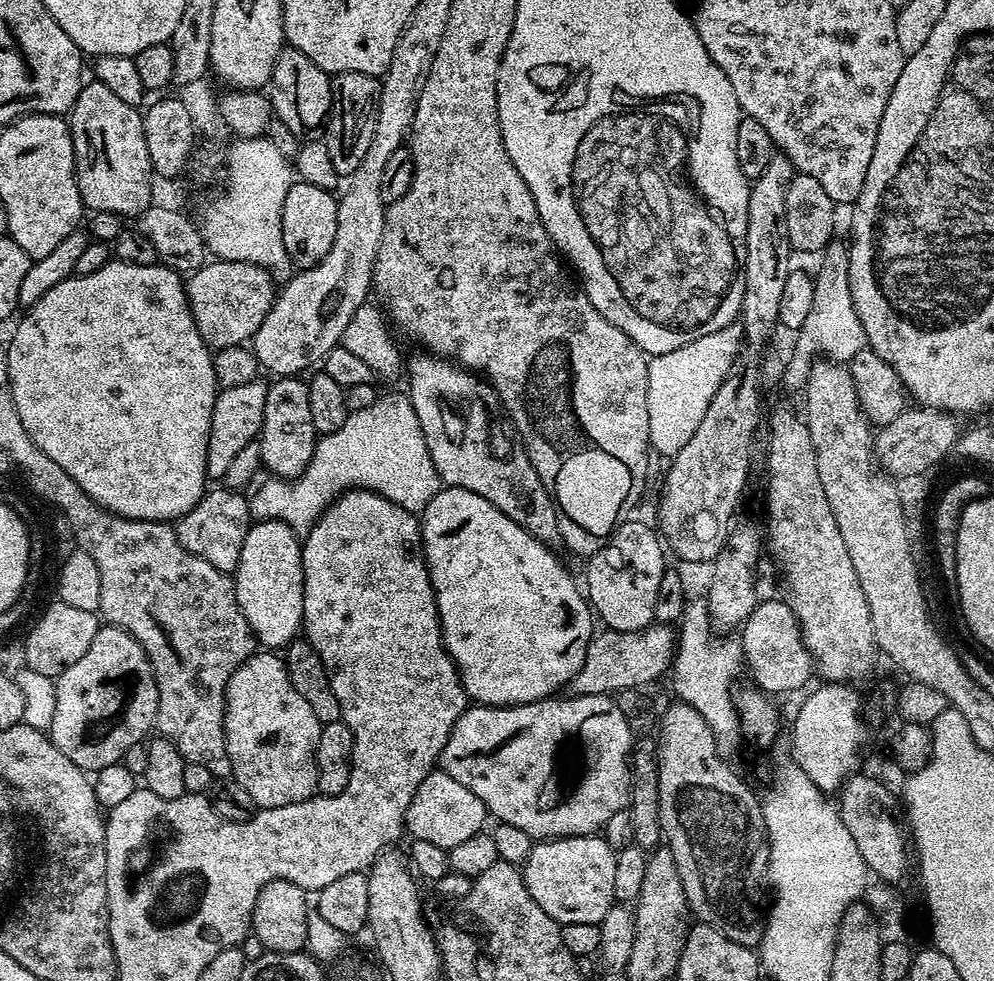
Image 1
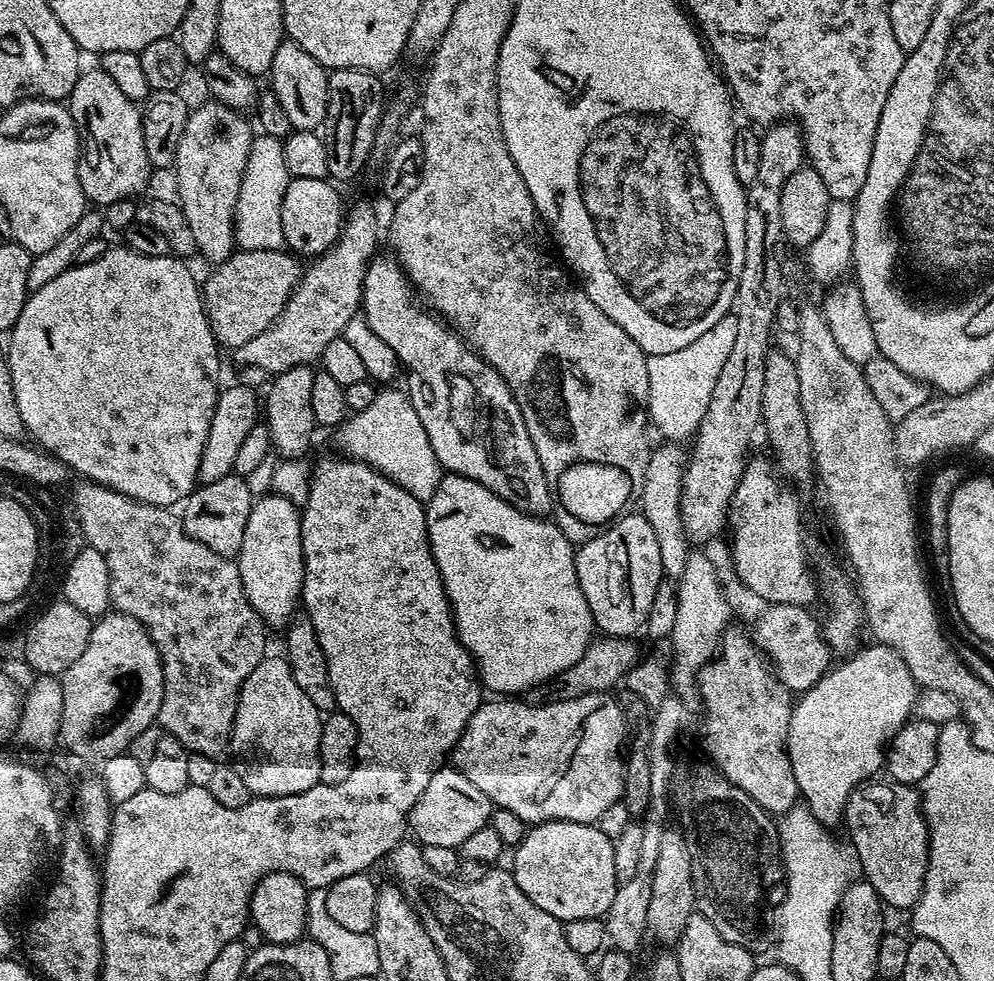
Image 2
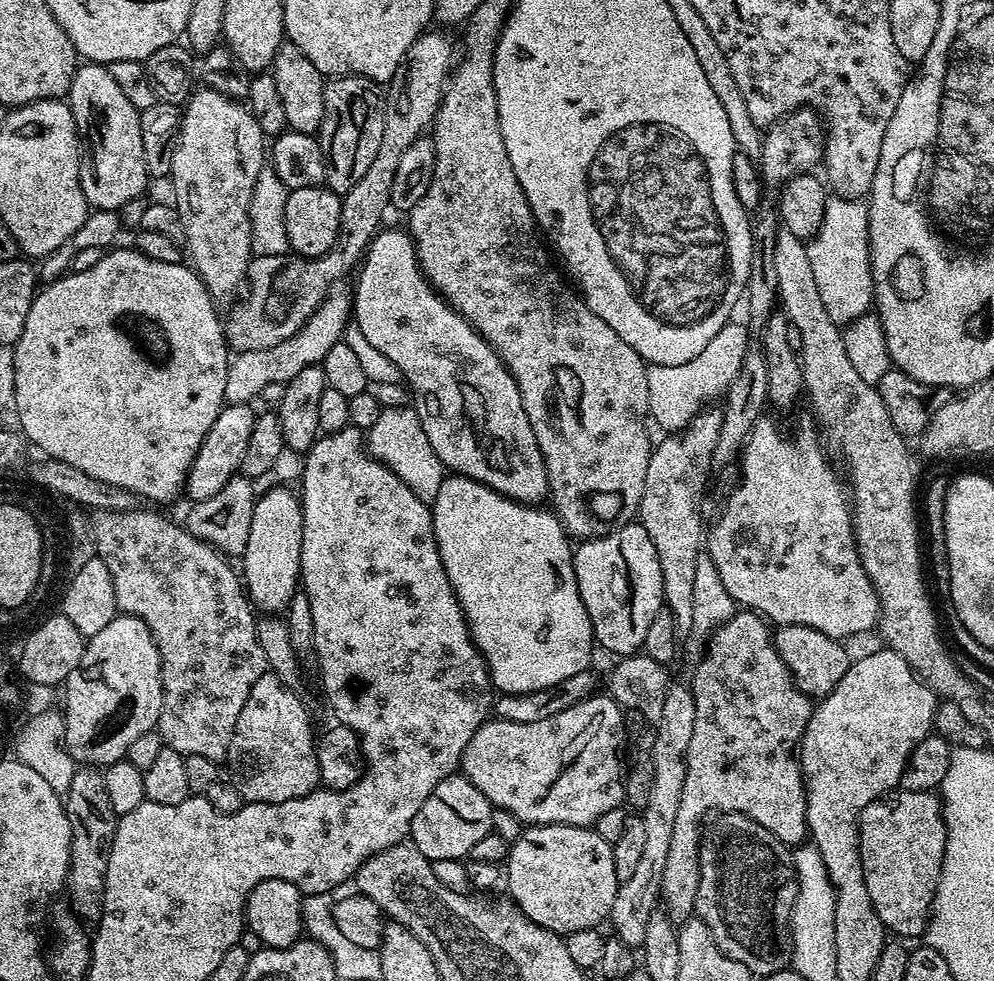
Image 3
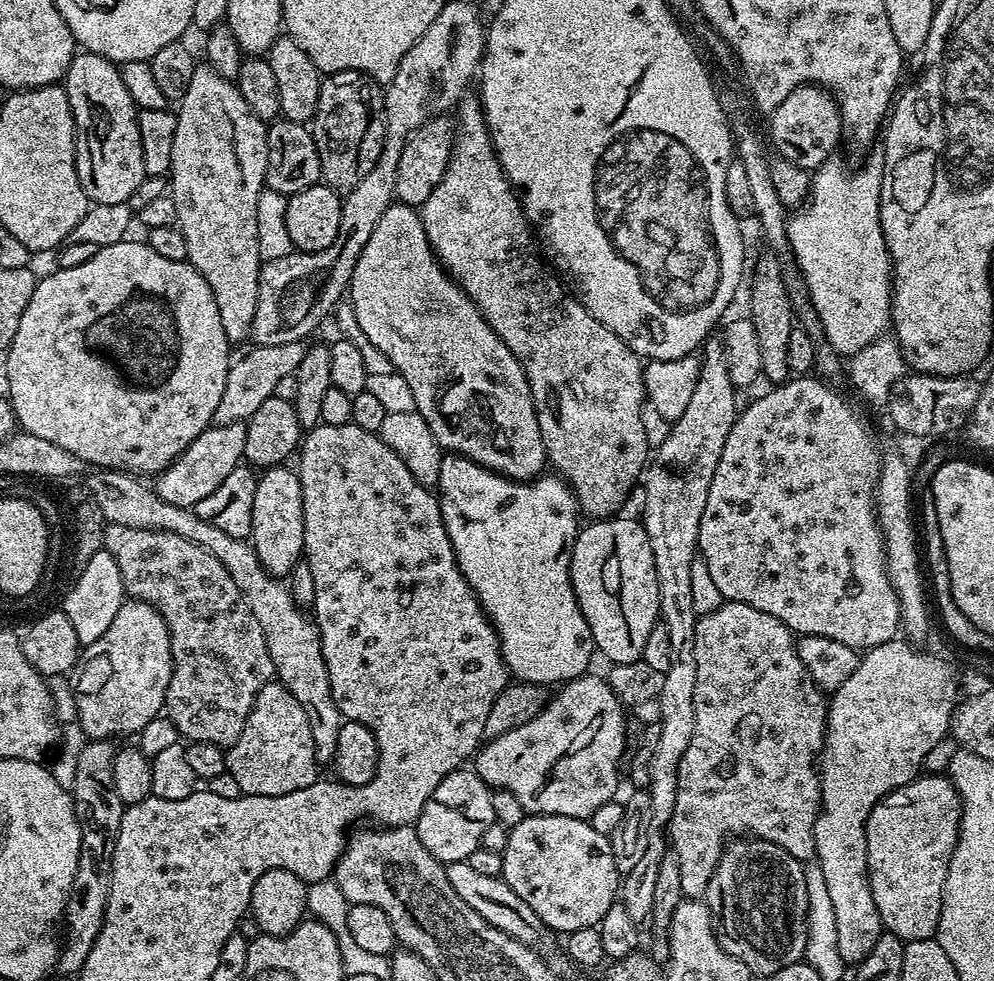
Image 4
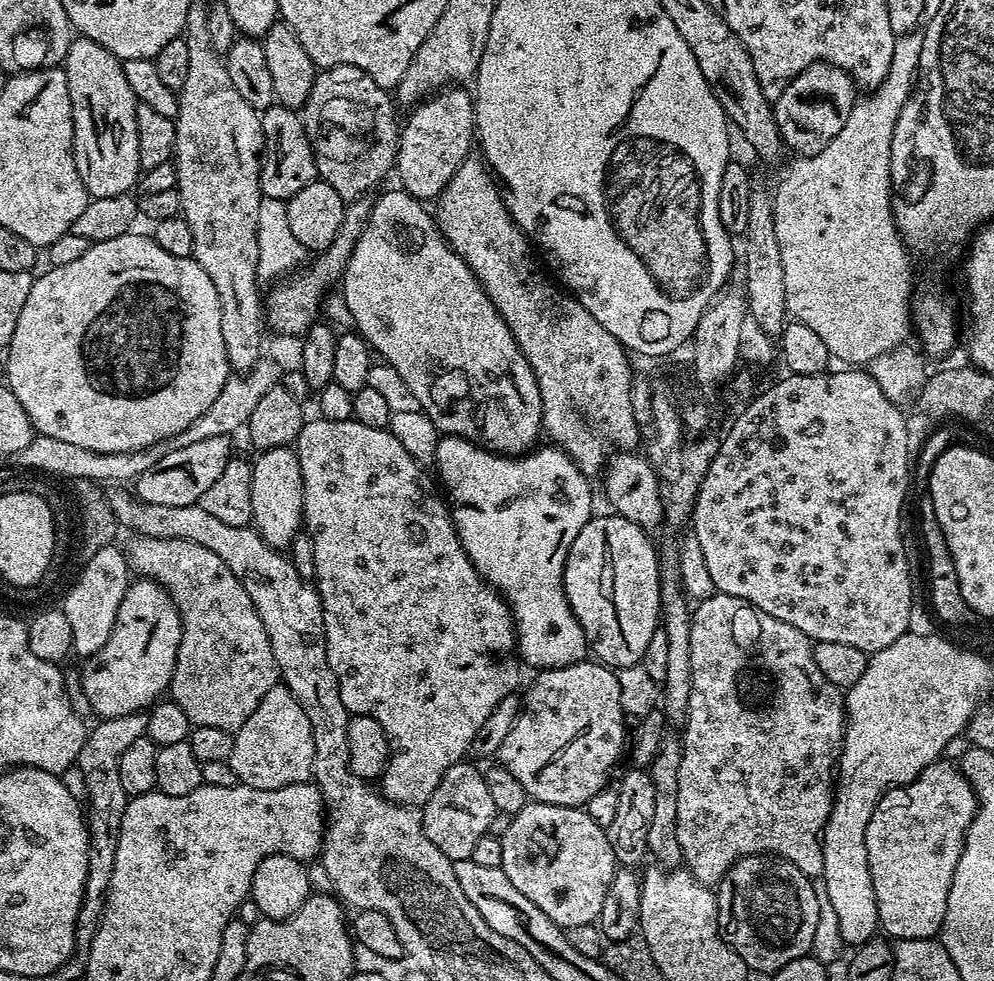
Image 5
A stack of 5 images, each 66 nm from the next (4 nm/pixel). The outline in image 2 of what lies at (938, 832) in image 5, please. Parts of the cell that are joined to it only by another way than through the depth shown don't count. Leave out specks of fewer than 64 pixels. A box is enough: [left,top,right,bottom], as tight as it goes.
[842,786,928,910]

